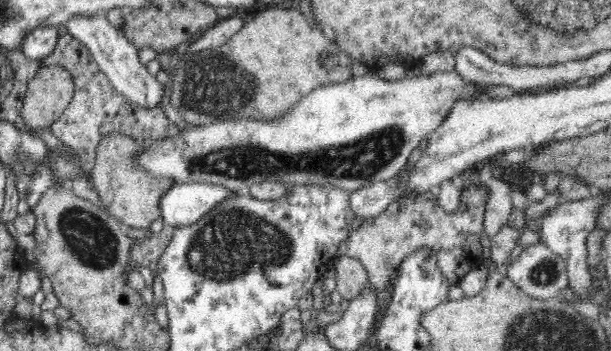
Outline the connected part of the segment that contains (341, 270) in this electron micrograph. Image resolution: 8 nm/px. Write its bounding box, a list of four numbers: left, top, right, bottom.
[332,254,369,299]

